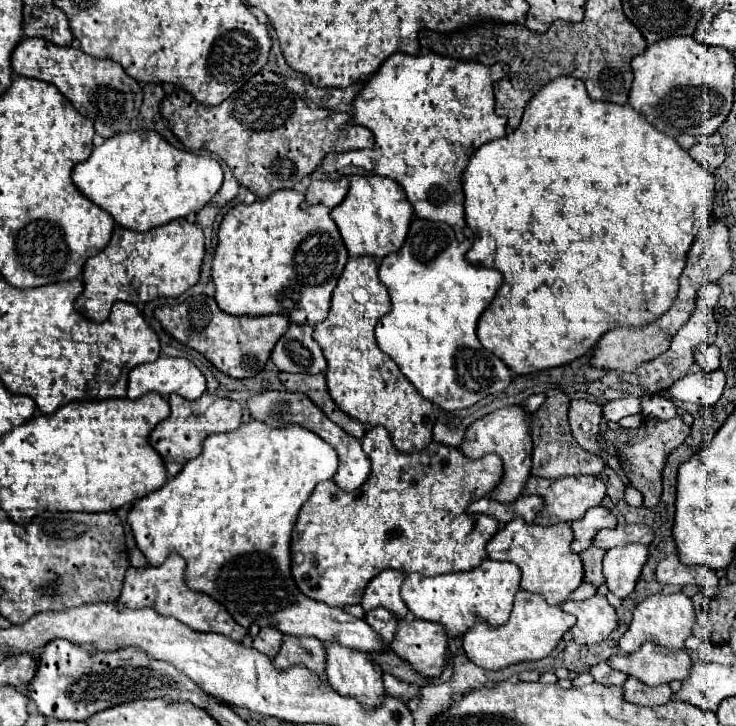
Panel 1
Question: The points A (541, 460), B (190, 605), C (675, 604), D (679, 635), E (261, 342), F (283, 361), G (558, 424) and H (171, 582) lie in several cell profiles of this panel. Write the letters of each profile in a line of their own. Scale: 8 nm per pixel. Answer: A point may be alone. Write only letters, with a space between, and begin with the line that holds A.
A G
B H
C D
E
F

